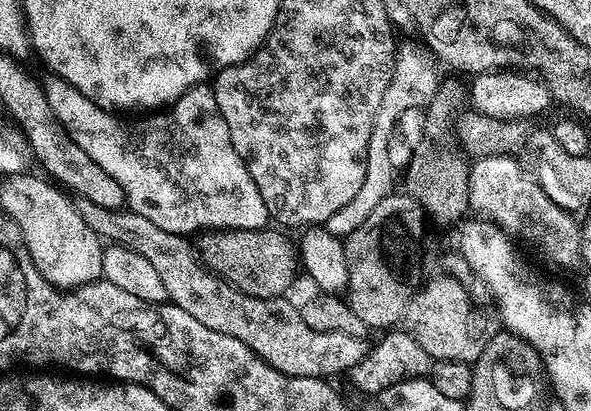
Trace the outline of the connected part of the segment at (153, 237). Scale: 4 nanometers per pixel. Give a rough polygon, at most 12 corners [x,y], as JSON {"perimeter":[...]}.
{"perimeter":[[76,197],[100,239],[153,264],[170,305],[294,378],[365,360],[367,338],[317,332],[286,297],[241,292],[190,237]]}

